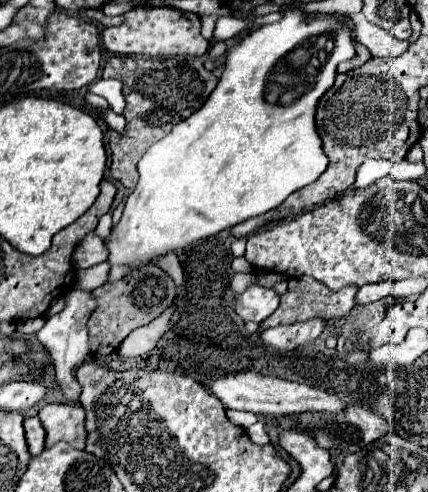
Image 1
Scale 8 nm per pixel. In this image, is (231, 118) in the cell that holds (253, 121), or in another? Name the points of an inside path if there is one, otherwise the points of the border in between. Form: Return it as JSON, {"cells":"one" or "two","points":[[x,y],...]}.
{"cells":"one","points":[[242,121]]}

